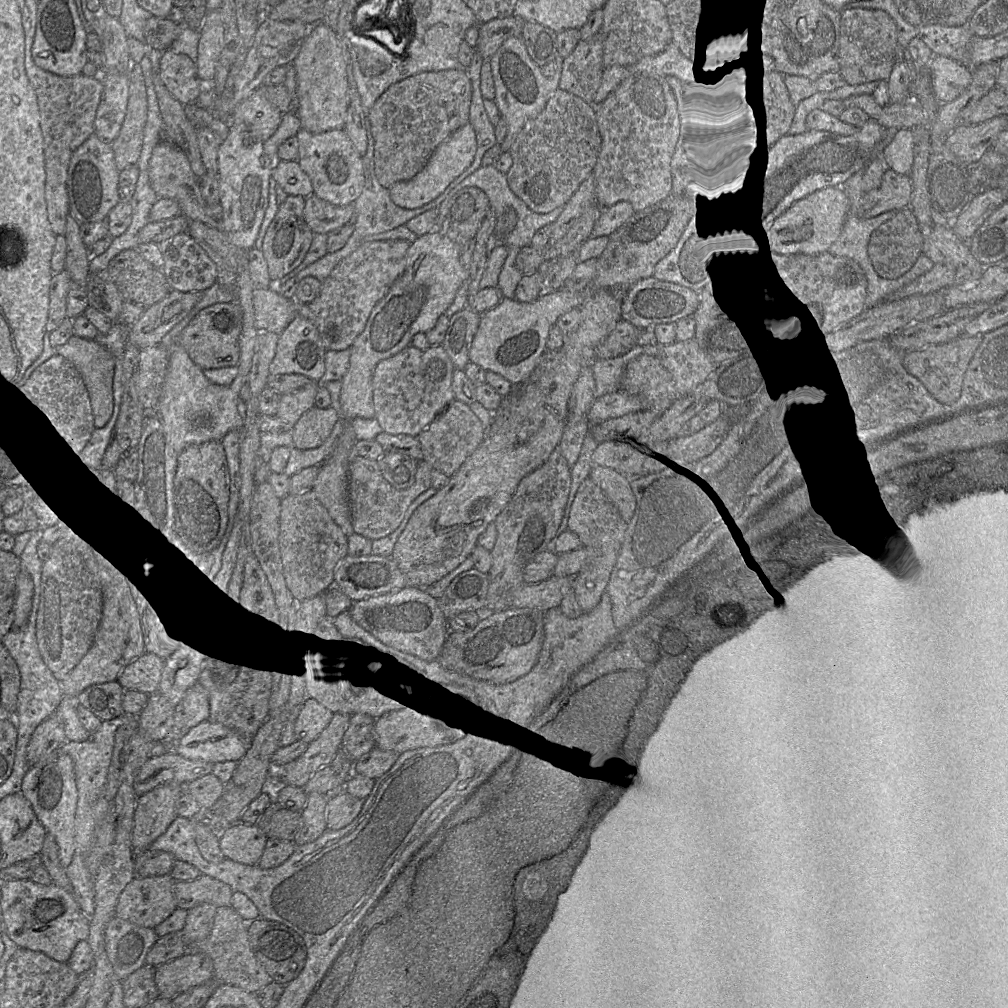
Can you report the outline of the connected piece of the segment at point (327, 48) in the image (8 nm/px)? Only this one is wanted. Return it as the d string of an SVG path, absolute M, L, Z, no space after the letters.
M322 22L311 26L292 64L297 76L294 112L300 120L301 128L311 133L343 129L348 107L348 63L336 32Z

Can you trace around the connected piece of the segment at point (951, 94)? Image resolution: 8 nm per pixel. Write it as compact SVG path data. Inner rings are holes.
M940 55L933 56L931 72L933 91L939 104L945 104L957 98L973 78L971 67Z

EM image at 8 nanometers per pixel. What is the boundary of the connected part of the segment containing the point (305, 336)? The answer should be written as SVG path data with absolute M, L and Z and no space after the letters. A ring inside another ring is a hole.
M298 315L279 335L269 376L301 374L318 382L325 373L326 351L315 325Z

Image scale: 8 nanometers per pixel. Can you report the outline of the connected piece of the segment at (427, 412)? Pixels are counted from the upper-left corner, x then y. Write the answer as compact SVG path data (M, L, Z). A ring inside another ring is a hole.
M442 345L431 346L426 350L408 346L396 355L380 361L373 373L373 403L375 419L383 432L417 436L438 416L443 408L455 400L453 375L456 370L452 360Z

